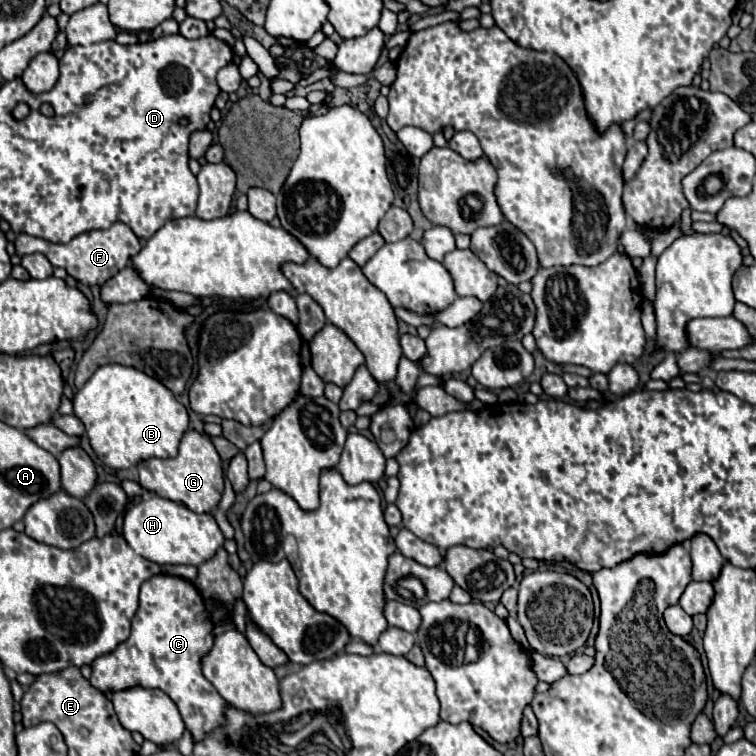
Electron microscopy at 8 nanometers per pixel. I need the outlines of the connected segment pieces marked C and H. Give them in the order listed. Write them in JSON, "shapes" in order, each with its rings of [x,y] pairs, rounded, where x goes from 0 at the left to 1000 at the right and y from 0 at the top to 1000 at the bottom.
{"shapes":[[[[208,759],[187,775],[184,807],[173,825],[173,841],[157,852],[152,862],[120,878],[123,892],[118,902],[136,918],[179,907],[216,913],[234,931],[255,981],[271,979],[282,963],[298,958],[298,942],[303,937],[266,889],[266,873],[279,862],[279,854],[282,820],[255,770],[237,762]]],[[[194,656],[165,677],[163,709],[184,735],[210,749],[218,746],[266,749],[298,717],[298,709],[279,680],[258,680],[247,669],[213,656]]]]}

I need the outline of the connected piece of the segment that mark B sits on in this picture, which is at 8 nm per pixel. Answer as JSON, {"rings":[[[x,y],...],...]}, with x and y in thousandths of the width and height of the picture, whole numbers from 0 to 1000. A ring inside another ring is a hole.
{"rings":[[[160,481],[134,484],[115,503],[115,508],[99,521],[97,542],[99,550],[112,561],[123,595],[147,619],[173,619],[194,606],[231,606],[239,577],[250,563],[250,550],[245,537],[234,532],[234,526],[210,503],[202,503],[200,497],[194,497],[181,487],[171,487]]]}

